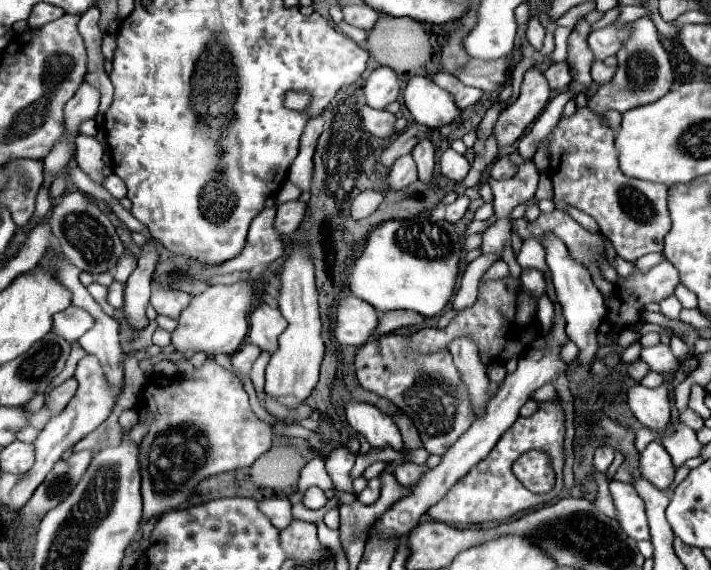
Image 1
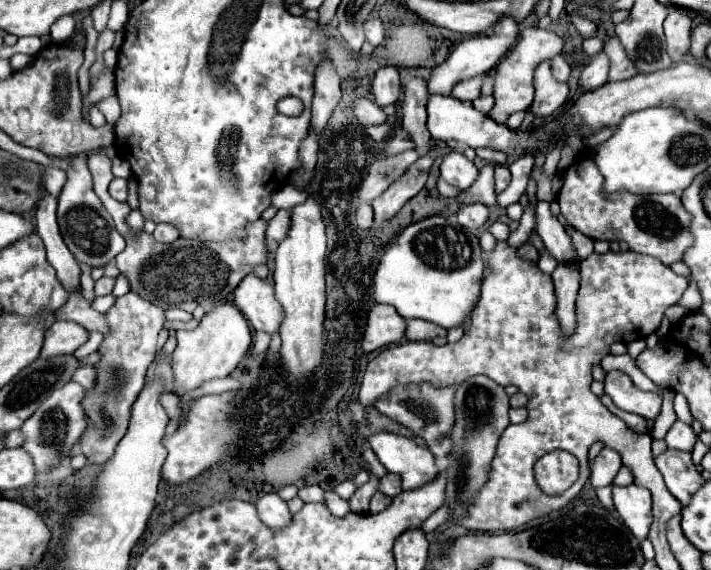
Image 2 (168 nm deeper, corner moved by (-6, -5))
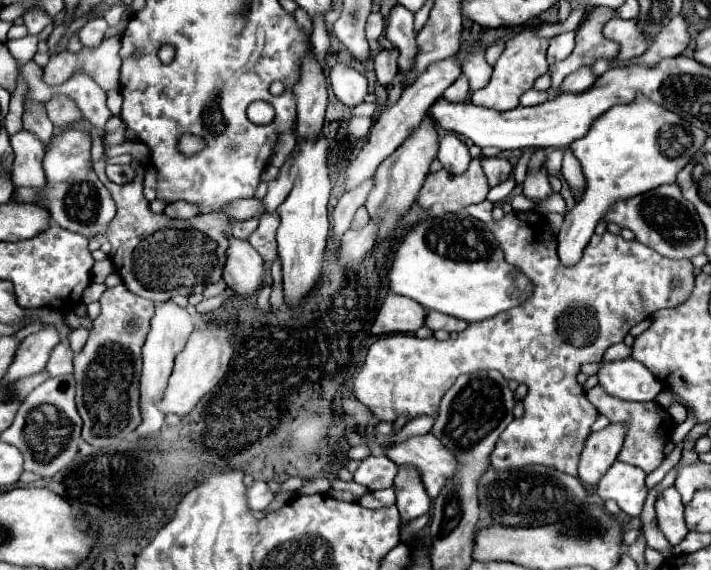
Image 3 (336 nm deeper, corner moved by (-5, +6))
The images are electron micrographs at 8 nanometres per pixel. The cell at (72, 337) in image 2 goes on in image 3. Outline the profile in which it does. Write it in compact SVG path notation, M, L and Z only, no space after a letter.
M45 325L45 329L27 335L21 341L17 355L15 355L5 379L1 381L1 385L9 383L9 381L17 381L21 377L29 377L29 375L45 369L49 355L59 341L61 341L61 337L59 337L59 329L55 325Z

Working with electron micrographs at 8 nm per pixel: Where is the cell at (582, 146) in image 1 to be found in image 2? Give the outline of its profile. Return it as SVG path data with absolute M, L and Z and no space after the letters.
M584 158L578 164L574 164L574 172L564 172L564 186L558 194L558 204L566 222L580 230L584 236L592 240L624 240L630 250L654 256L666 266L680 262L686 248L690 248L690 244L694 242L694 236L690 232L690 214L684 210L676 194L636 196L630 192L618 192L614 196L602 196L602 174L590 158Z

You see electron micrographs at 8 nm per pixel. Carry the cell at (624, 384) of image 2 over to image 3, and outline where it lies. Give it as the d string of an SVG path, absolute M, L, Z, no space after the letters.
M635 359L601 363L597 375L599 385L609 395L627 401L655 401L657 393L663 389L661 381L657 381L657 377Z

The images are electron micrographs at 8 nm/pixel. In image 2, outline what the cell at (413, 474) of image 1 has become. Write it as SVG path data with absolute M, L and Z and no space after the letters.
M386 474L386 476L382 476L382 478L378 478L378 492L382 492L382 494L386 494L386 496L390 496L390 498L394 498L394 496L398 496L400 492L402 492L402 486L400 486L400 476L396 476L396 474Z

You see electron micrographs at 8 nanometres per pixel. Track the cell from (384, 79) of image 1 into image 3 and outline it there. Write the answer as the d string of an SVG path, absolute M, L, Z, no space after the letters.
M383 49L377 57L375 57L375 73L377 73L377 81L383 87L389 87L395 79L395 75L399 73L397 69L397 49Z

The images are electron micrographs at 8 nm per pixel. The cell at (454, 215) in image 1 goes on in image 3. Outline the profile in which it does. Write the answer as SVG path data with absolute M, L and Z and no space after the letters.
M481 201L481 203L475 203L475 205L465 207L465 211L467 211L471 217L475 217L475 219L479 219L479 221L485 221L485 223L491 221L491 209L493 209L493 203L491 203L491 201Z

